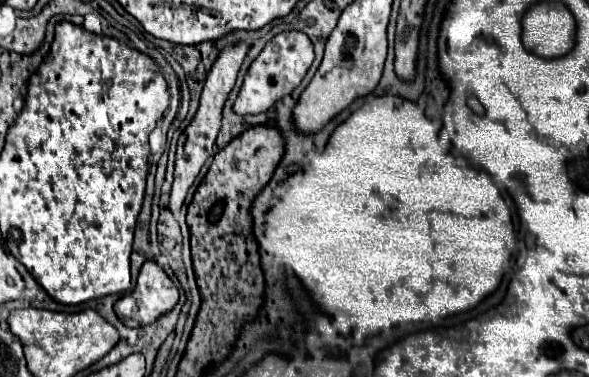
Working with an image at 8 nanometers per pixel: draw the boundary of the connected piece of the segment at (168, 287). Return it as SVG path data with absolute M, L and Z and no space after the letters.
M146 261L134 291L118 299L114 311L126 327L144 327L174 309L178 295L178 287L170 281L164 269L158 267L156 261Z

